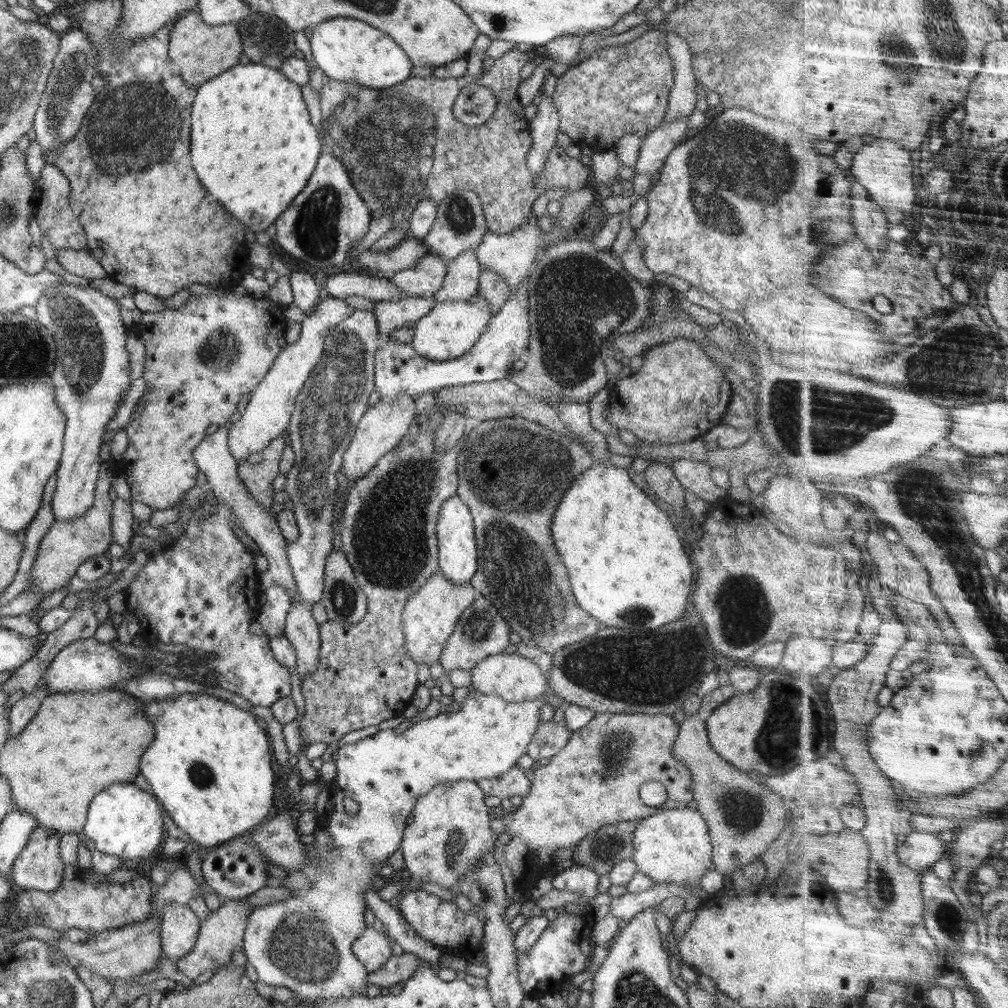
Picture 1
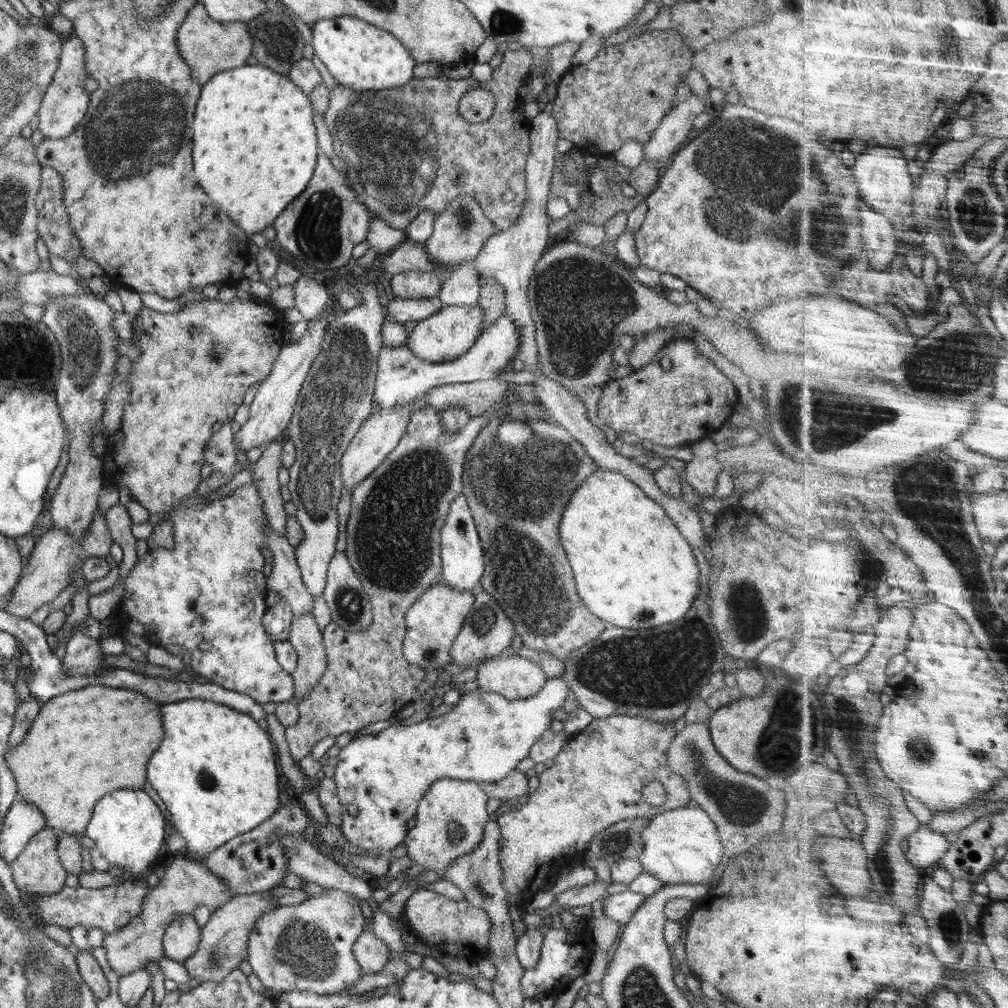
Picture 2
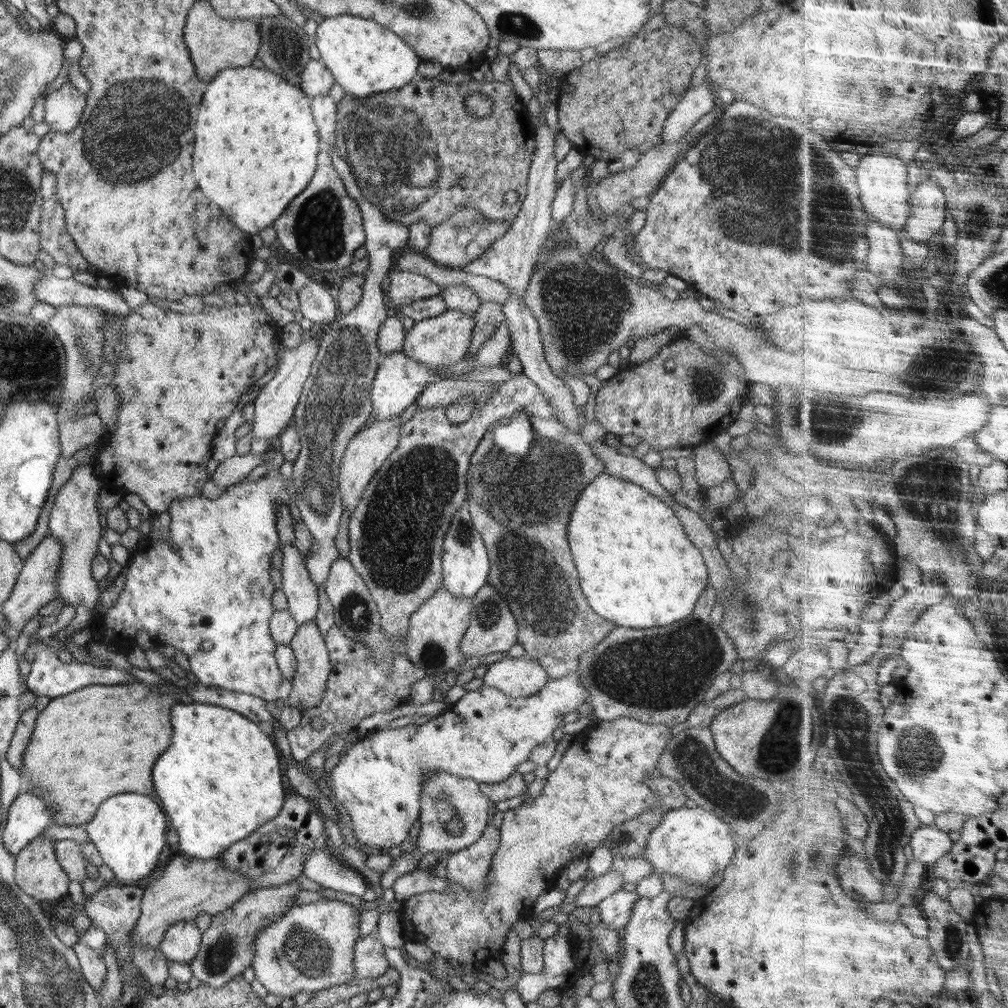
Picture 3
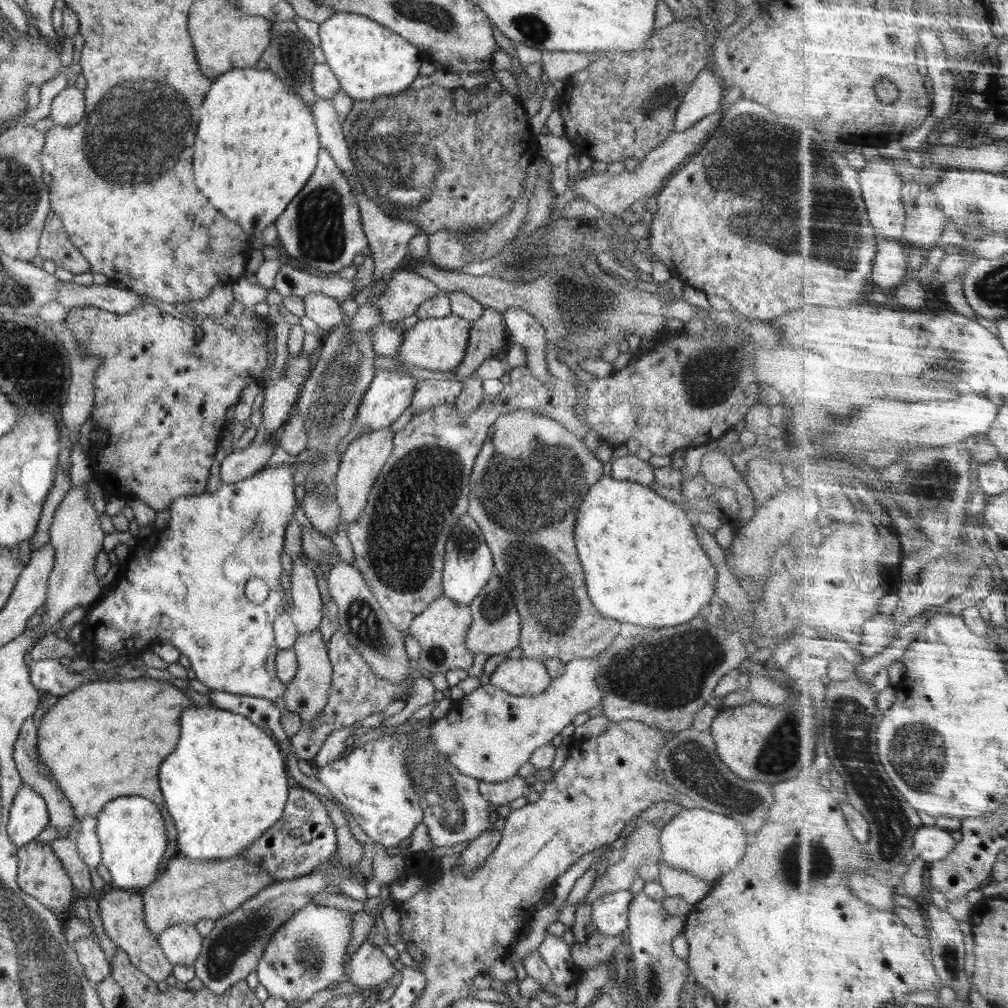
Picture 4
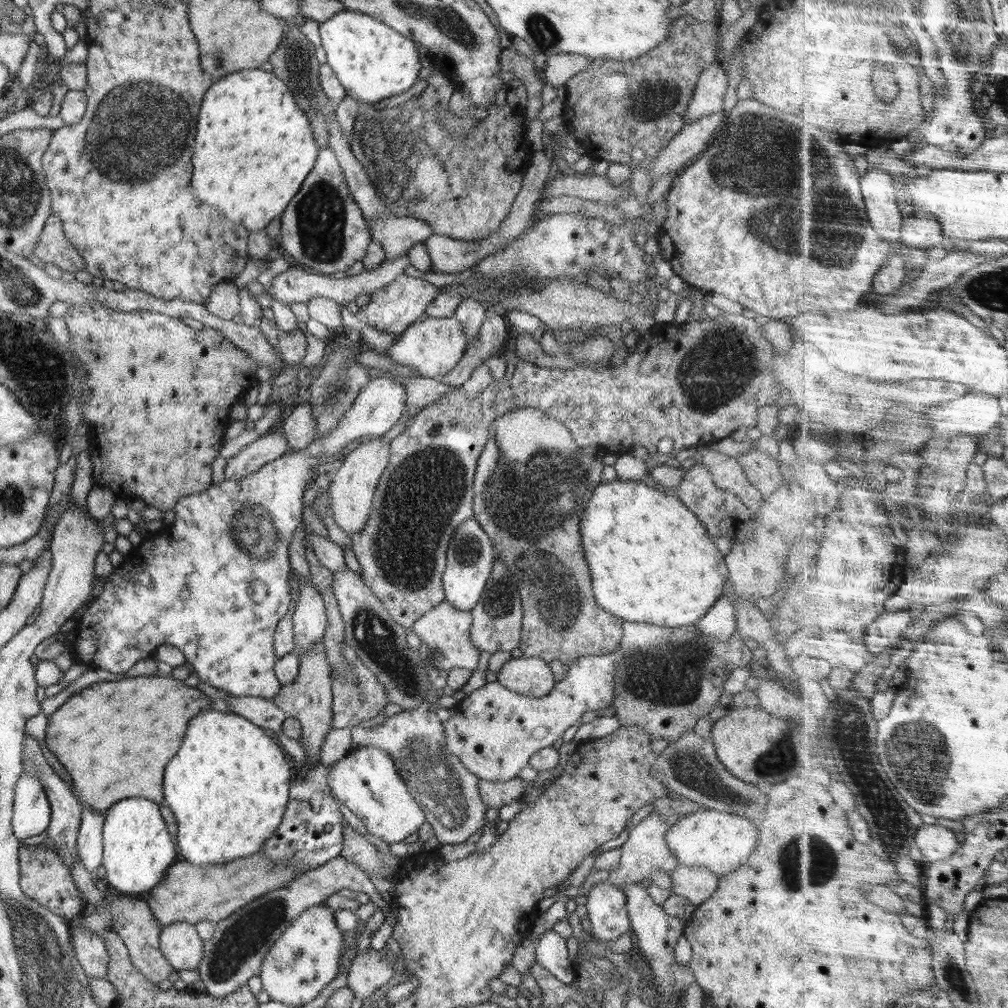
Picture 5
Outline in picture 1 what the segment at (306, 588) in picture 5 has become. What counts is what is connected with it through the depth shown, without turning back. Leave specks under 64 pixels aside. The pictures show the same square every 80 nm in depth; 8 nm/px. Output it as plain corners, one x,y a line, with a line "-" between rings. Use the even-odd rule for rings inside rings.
224,426
214,427
198,443
198,446
192,451
196,466
200,472
206,475
208,485
212,487
212,493
218,503
226,503
234,511
234,515
238,519
237,524
260,547
262,555
266,556
269,561
268,569
258,576
260,590
264,591
269,586
278,585
287,592
292,605
296,604
296,602
302,602
286,554
288,542
281,534
277,521
268,516
268,512
252,498
252,495
247,492
243,482
239,479
237,474
238,462
233,454
230,454
228,448
228,431

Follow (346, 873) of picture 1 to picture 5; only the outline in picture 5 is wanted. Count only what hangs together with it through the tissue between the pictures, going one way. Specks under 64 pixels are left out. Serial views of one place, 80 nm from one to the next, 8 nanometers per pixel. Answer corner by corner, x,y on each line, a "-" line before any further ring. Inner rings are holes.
623,622
623,637
616,651
604,656
581,656
569,664
566,678
556,681
546,696
536,698
508,690
498,681
484,683
452,708
454,714
443,724
444,749
460,759
472,774
488,781
518,777
529,758
542,748
552,747
564,732
580,722
584,712
610,708
615,670
626,650
646,650
668,641
672,628
-
624,652
624,654
622,654
-
374,746
355,748
345,757
336,761
327,774
327,782
329,782
333,795
363,821
367,832
379,836
389,845
400,842
410,834
414,834
426,822
424,811
407,791
405,780
399,775
395,760
-
324,904
307,908
291,922
270,947
260,972
263,989
272,1001
304,1006
312,1002
331,981
336,979
342,958
344,932
338,928
334,911

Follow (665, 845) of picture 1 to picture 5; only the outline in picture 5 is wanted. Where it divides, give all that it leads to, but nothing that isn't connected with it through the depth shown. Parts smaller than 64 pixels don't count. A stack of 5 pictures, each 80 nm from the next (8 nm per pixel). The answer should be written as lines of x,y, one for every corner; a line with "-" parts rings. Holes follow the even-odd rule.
703,807
689,813
681,820
675,818
670,830
665,834
665,839
671,853
677,858
678,864
684,866
705,866
705,868
713,870
714,874
723,877
732,871
738,870
740,866
746,866
748,857
752,854
758,842
758,828
748,818
740,818
736,814
724,814
724,812

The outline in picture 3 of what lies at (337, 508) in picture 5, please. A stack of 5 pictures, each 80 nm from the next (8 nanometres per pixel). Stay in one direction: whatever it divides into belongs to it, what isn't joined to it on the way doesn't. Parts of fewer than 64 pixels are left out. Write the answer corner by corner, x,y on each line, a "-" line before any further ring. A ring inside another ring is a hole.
403,416
382,419
381,421
375,420
370,426
358,431
350,439
341,458
340,475
338,475
340,496
342,496
344,510
350,511
351,514
354,512
354,508
358,506
358,501
362,498
362,493
366,490
366,486
370,484
370,480
374,478
374,474
378,472
384,461
398,446
403,422

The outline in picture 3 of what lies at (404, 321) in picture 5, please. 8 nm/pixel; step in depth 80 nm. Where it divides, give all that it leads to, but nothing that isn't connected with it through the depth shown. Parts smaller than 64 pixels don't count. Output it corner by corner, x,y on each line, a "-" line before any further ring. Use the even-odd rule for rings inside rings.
393,271
390,275
390,286
386,290
386,302
390,314
395,314
401,306
430,297
438,297
442,288
422,276
407,271

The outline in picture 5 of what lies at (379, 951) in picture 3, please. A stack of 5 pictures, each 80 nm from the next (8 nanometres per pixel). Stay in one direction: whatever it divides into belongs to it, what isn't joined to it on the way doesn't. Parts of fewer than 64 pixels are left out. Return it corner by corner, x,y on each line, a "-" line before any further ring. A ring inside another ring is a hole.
372,947
355,955
351,963
347,987
361,999
371,998
376,990
388,984
395,975
385,954

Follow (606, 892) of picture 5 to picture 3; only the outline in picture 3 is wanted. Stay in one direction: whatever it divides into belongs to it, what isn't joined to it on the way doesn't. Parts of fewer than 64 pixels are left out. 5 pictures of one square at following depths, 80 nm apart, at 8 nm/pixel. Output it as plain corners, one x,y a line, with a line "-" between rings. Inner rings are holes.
617,890
597,904
600,920
608,928
624,928
630,922
634,903
639,897
636,891

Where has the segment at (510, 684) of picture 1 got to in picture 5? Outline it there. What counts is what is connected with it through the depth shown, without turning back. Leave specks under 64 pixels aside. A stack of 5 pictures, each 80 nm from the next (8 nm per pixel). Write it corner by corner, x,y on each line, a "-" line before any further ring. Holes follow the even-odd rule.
517,657
507,661
497,674
497,681
508,690
540,698
555,685
549,663
538,657

